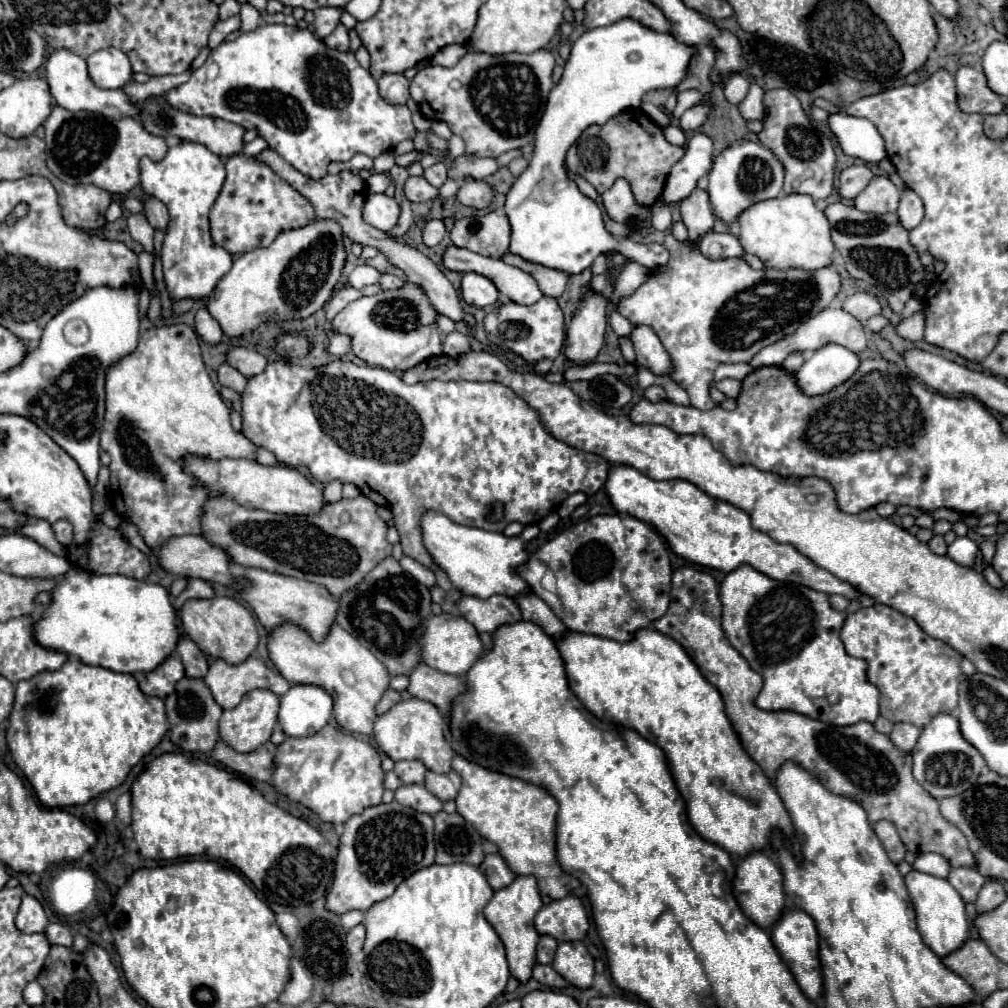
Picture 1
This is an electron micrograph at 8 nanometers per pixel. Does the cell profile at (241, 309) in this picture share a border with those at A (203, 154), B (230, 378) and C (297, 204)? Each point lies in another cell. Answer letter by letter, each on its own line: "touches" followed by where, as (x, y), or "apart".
A: touches (222, 277)
B: apart
C: touches (275, 237)

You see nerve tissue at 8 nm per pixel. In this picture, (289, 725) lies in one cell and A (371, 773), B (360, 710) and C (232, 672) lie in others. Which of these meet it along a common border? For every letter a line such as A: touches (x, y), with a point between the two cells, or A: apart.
A: touches (309, 735)
B: touches (323, 689)
C: touches (285, 692)

